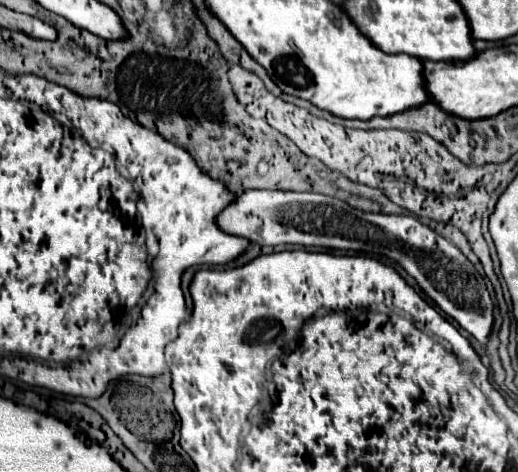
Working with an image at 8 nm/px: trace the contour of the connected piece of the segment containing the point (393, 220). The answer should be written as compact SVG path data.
M245 191L235 197L215 219L221 231L243 237L255 245L303 245L339 251L373 253L395 259L421 289L481 345L489 343L493 327L493 301L483 277L451 241L437 235L411 215L365 213L345 201L319 193L291 191Z

